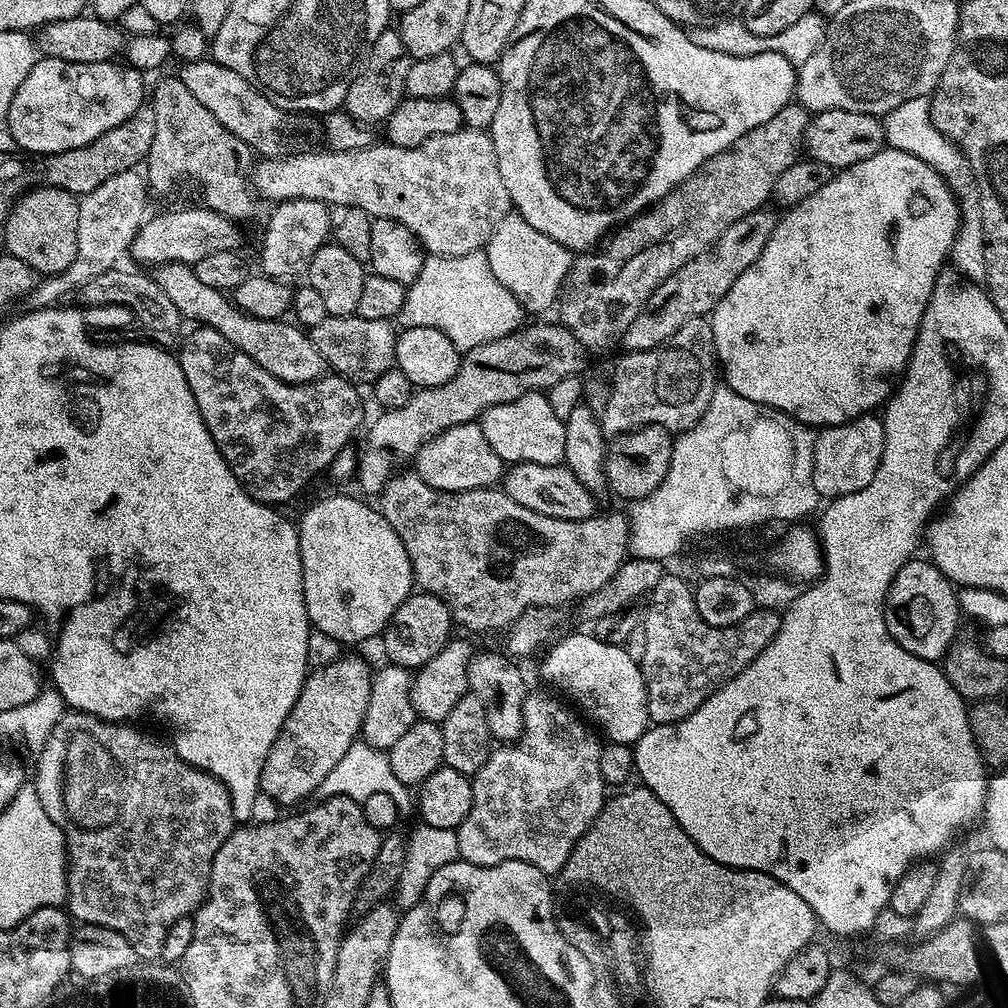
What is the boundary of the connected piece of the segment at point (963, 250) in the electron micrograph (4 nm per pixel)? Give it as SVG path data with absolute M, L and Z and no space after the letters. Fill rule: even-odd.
M929 97L910 98L910 102L902 102L902 106L894 106L882 118L884 139L887 147L902 150L906 154L914 154L914 158L922 158L926 166L938 170L938 174L950 186L956 199L960 201L962 223L954 240L950 264L965 281L977 286L988 279L986 274L986 258L984 257L984 205L982 188L978 177L972 171L966 154L950 138L946 138L932 121L932 101Z

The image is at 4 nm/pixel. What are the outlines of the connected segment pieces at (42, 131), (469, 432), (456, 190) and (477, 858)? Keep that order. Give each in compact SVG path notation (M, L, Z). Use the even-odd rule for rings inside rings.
M53 56L37 59L30 74L26 74L26 82L18 86L10 102L8 129L12 135L13 145L28 154L49 156L94 142L98 134L106 134L106 130L114 130L118 122L126 122L126 118L134 114L134 110L142 107L146 100L143 79L145 80L145 77L137 69L124 62L107 60L89 64L71 64Z
M479 423L459 424L423 444L414 457L414 471L426 482L426 486L434 486L434 490L461 492L462 490L478 490L494 488L503 481L506 465L498 454L486 442L486 434L482 434Z
M465 126L454 134L438 134L422 142L422 146L413 148L377 142L366 150L308 151L301 150L276 159L261 159L252 169L255 191L271 202L317 200L337 209L361 208L377 220L402 222L406 230L420 239L425 253L433 256L461 256L481 251L490 234L494 234L498 222L513 211L506 182L502 182L502 170L498 170L498 154L494 154L492 137L479 128Z
M536 690L529 691L524 703L524 733L515 742L493 747L485 764L471 777L470 814L455 829L461 860L478 866L517 860L538 866L538 870L545 874L558 874L582 834L586 834L604 807L606 785L598 767L601 741L596 741L597 733L571 707L563 708L555 700L557 697L552 696Z

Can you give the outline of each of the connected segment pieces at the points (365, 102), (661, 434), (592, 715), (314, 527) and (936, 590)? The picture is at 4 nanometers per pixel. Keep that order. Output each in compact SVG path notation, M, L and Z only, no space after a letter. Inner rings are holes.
M395 27L385 28L382 34L372 44L372 49L360 69L360 72L350 82L350 90L346 90L343 111L349 112L355 120L361 120L367 124L376 126L386 122L390 114L405 99L404 87L406 86L406 74L410 70L413 56L406 50L406 42L402 42L399 31Z
M657 424L642 426L638 430L615 437L607 445L604 454L603 479L606 482L608 480L609 490L628 500L627 502L646 498L646 494L654 494L662 478L666 478L666 470L670 470L673 443L673 433Z
M591 634L568 636L545 654L540 676L546 683L553 684L557 693L565 692L573 700L571 703L601 733L604 731L613 744L635 745L650 726L644 675L637 660L630 658L624 646L598 642Z
M324 496L321 500L316 500L304 512L304 517L298 520L298 531L300 534L300 553L302 554L302 582L304 583L304 597L306 598L306 610L308 611L308 619L311 627L317 632L326 634L330 638L334 638L342 646L348 644L360 644L363 640L372 640L381 635L384 629L388 627L390 618L394 614L394 610L398 610L398 606L402 606L402 602L406 602L406 598L412 595L414 591L414 577L412 575L412 563L406 554L406 546L402 546L402 538L398 538L398 534L394 530L394 526L390 526L390 522L386 522L386 518L380 513L379 507L372 508L363 499L355 500L352 496Z
M913 558L907 564L902 566L902 570L898 570L898 574L894 578L894 582L888 591L888 597L884 599L884 621L890 630L890 634L899 644L906 650L910 650L910 654L914 654L923 660L931 660L933 662L943 661L944 657L952 648L956 639L956 627L962 621L962 613L960 611L960 598L957 589L951 580L947 580L936 569L936 565L931 559Z

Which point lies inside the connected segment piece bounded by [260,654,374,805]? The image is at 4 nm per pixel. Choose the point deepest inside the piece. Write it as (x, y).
(329, 716)

